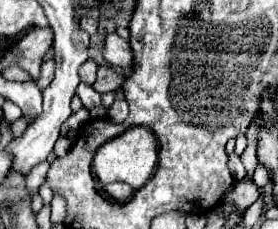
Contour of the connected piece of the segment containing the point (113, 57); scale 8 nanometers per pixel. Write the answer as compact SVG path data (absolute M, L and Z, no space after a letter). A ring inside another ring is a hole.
M110 33L106 37L106 45L104 45L104 59L112 65L118 67L122 71L130 71L130 67L134 67L134 55L130 51L130 45L126 39L118 37L116 33Z

